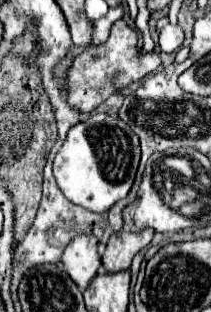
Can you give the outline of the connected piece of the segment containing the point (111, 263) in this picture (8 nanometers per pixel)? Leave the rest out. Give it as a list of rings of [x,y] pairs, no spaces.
[[[146,228],[140,230],[138,234],[130,234],[120,230],[118,234],[110,236],[110,242],[106,244],[106,250],[102,254],[102,266],[106,272],[118,272],[118,270],[128,270],[134,254],[150,244],[154,236],[154,230]]]

